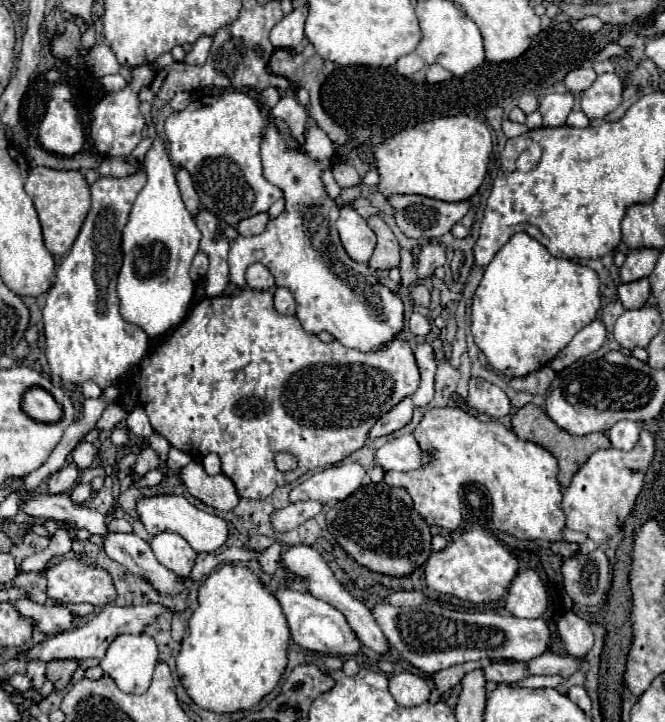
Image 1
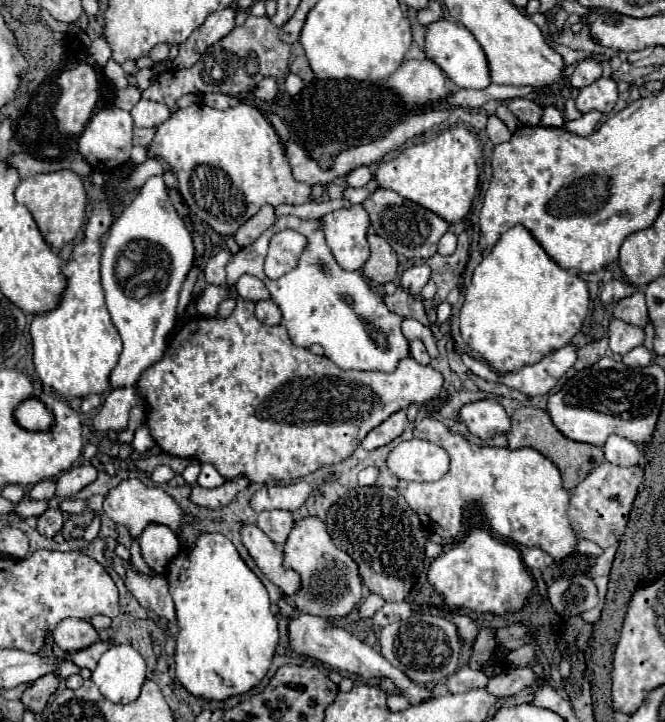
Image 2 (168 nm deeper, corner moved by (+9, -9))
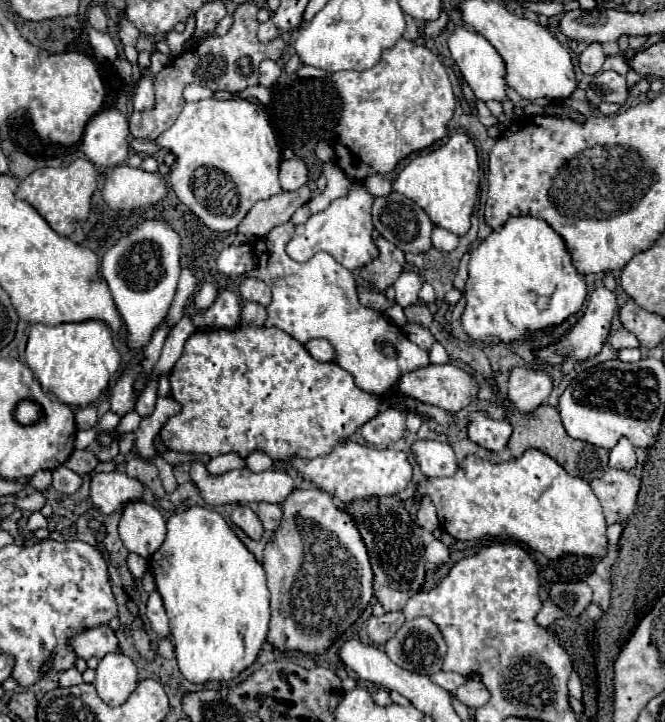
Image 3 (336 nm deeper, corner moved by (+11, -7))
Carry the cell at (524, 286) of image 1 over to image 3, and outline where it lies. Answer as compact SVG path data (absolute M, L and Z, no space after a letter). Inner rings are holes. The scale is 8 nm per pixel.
M517 216L509 218L499 230L493 230L491 236L479 242L471 252L469 278L465 286L467 306L461 314L461 324L465 334L483 346L527 342L533 340L535 334L563 324L569 316L577 314L585 302L585 296L585 280L571 264L571 256L565 250L561 236L557 236L557 232L553 232L553 228L549 228L549 224L541 218Z

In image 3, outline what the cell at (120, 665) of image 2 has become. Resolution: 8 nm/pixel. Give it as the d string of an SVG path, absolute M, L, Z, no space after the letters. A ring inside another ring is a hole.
M115 652L99 660L95 670L95 688L101 700L109 706L121 706L137 686L137 666L131 656Z

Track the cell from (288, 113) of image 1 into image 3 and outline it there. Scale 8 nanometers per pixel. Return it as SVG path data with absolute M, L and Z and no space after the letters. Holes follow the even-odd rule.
M291 158L283 160L281 164L281 188L283 190L297 190L309 180L309 168L301 158Z

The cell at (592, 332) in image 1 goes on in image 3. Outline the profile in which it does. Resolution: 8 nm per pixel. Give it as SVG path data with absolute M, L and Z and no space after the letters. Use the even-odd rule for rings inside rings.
M517 366L509 374L507 396L519 412L533 412L553 390L553 378L543 370Z

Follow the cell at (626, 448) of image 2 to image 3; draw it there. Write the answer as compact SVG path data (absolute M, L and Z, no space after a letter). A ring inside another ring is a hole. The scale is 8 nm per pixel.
M619 438L615 448L609 450L609 466L621 470L633 470L635 464L637 464L635 446L627 438Z

